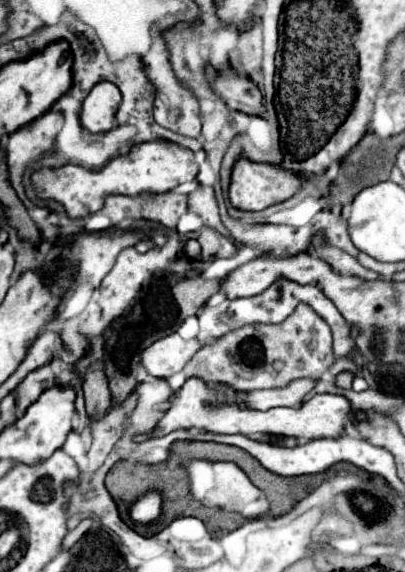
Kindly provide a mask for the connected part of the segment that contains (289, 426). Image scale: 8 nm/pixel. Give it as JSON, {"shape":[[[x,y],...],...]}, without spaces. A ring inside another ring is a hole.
{"shape":[[[188,378],[184,386],[174,392],[174,396],[168,400],[168,410],[158,420],[154,432],[148,434],[136,434],[134,442],[144,442],[152,436],[164,436],[172,430],[180,428],[204,428],[208,432],[216,434],[276,434],[276,436],[294,436],[294,438],[336,438],[342,430],[346,420],[352,420],[352,408],[350,402],[344,396],[338,394],[316,394],[310,402],[302,404],[300,408],[272,408],[268,412],[256,412],[256,410],[242,410],[232,400],[236,396],[234,390],[226,386],[210,388],[200,378]],[[218,394],[224,396],[224,402],[218,402]]]}

